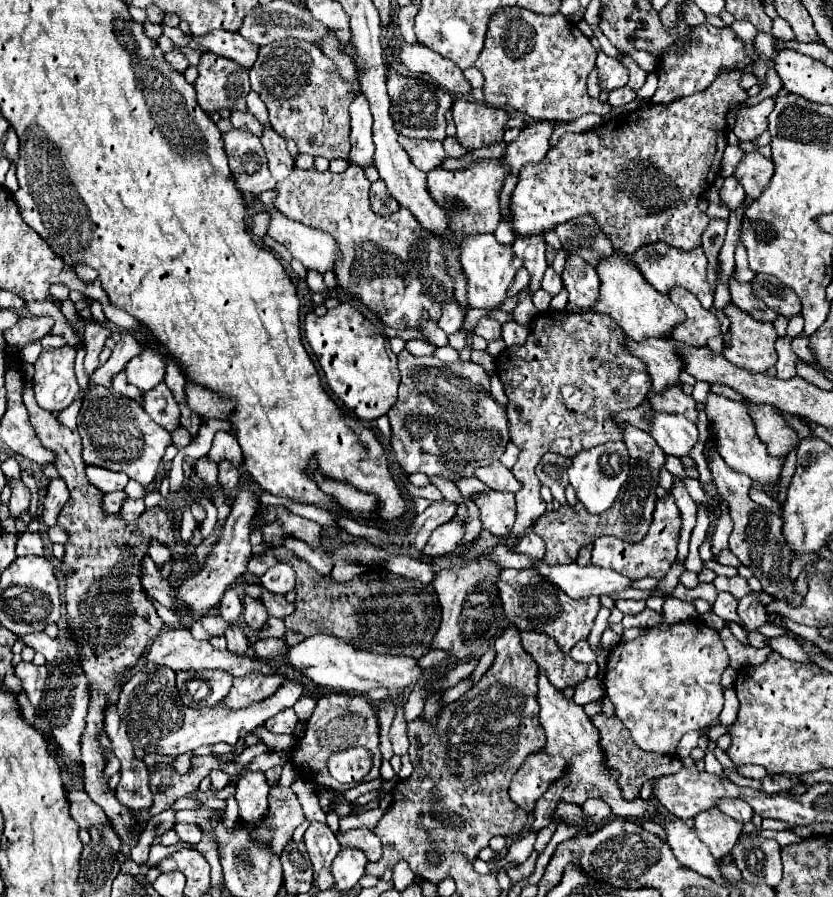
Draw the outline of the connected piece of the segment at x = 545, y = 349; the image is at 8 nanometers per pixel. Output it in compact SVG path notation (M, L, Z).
M569 310L537 312L529 328L527 342L503 350L495 358L495 368L509 398L507 418L511 424L511 442L519 448L519 460L511 472L523 484L523 488L515 494L517 520L505 540L507 548L511 550L519 536L523 536L523 532L545 512L545 502L539 494L541 484L535 476L535 466L539 464L541 456L545 452L557 452L571 458L577 452L593 448L597 444L605 444L609 440L623 440L623 424L613 422L613 414L643 404L643 400L647 398L647 390L651 388L651 378L645 372L647 366L623 348L623 332L619 326L615 326L615 320L597 312Z

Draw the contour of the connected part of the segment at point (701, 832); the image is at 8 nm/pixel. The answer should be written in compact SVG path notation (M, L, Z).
M719 808L701 812L693 820L697 836L701 838L703 844L709 846L715 858L727 856L743 830L743 826L737 820L731 820L731 816L725 816Z

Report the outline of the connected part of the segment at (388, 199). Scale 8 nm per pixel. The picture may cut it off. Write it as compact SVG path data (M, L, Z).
M377 180L377 182L371 184L369 198L371 198L371 208L375 210L375 214L389 216L389 214L393 214L393 212L399 210L397 200L387 192L387 186L381 180Z

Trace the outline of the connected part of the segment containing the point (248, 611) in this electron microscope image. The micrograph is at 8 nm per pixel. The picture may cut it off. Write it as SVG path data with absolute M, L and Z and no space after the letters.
M245 596L245 598L243 598L243 606L245 606L245 608L243 608L245 622L247 622L251 628L261 630L261 628L267 626L269 614L267 614L267 610L263 608L263 602L261 602L261 600L255 600L255 598L251 598L251 596Z

